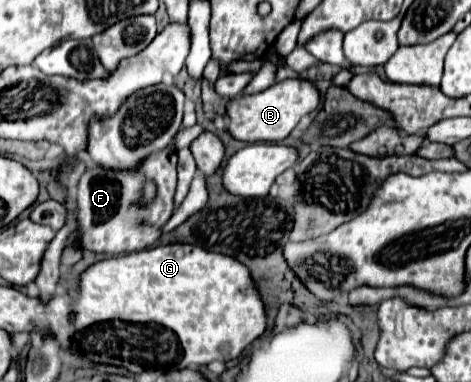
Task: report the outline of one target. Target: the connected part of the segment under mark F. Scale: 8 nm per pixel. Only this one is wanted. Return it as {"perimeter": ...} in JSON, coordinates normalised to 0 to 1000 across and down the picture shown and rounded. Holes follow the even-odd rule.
{"perimeter":[[[352,387],[344,398],[323,403],[310,424],[306,440],[293,445],[293,455],[272,455],[272,461],[255,461],[242,455],[238,445],[208,445],[208,440],[183,440],[183,450],[174,455],[170,476],[166,476],[166,592],[174,602],[174,634],[170,644],[208,665],[225,665],[225,670],[263,670],[289,654],[306,654],[314,644],[323,644],[340,613],[344,613],[344,592],[361,576],[365,555],[369,555],[369,497],[374,497],[374,393],[369,387]],[[306,471],[327,471],[335,487],[335,513],[318,539],[306,545],[289,545],[285,529],[293,524],[297,492]]]}

